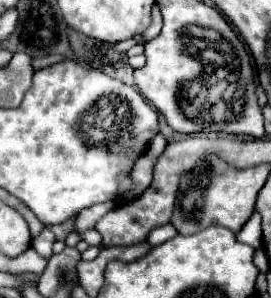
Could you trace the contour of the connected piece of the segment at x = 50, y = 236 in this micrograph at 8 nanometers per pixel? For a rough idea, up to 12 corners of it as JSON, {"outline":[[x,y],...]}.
{"outline":[[49,227],[32,240],[32,247],[43,257],[53,255],[56,241]]}

